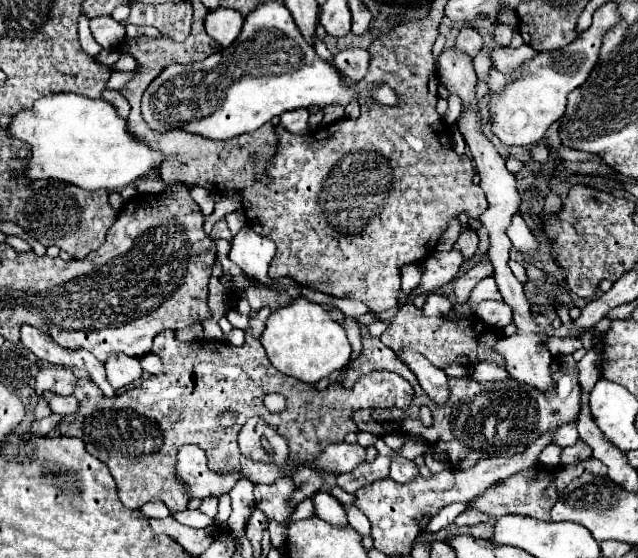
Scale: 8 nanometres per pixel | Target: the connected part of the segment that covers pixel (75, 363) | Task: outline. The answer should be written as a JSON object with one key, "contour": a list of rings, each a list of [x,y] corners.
{"contour":[[[24,323],[20,327],[20,341],[34,353],[38,355],[38,359],[54,363],[54,365],[66,365],[66,367],[80,367],[84,371],[88,371],[92,375],[92,381],[108,395],[116,395],[116,391],[110,387],[110,383],[106,381],[106,373],[104,373],[104,365],[88,351],[74,351],[74,349],[66,349],[60,347],[48,333],[40,331],[38,327],[32,327],[28,323]]]}

